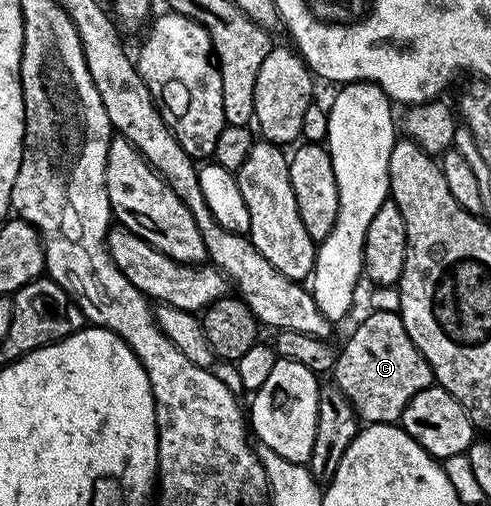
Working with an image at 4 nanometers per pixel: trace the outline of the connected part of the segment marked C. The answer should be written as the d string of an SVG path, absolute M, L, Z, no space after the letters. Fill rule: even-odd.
M372 311L353 331L348 342L336 354L334 384L346 395L357 418L370 425L391 425L399 422L402 411L418 391L434 383L430 363L414 347L414 339L406 335L399 313Z

